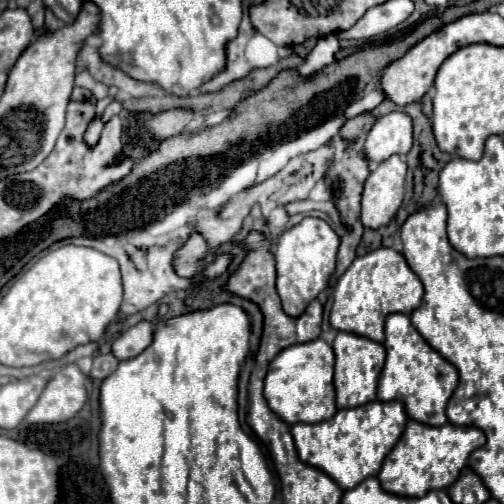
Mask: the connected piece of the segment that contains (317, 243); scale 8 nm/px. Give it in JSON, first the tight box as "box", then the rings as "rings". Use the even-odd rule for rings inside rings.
{"box":[276,218,340,318],"rings":[[[304,218],[294,228],[286,230],[276,240],[276,288],[282,300],[282,308],[288,316],[298,318],[306,306],[326,288],[328,278],[336,268],[336,254],[338,254],[340,238],[338,234],[320,218]]]}

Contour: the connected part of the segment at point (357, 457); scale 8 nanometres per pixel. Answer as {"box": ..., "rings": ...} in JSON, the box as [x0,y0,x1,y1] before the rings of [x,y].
{"box":[290,400,406,490],"rings":[[[376,400],[358,408],[338,410],[330,420],[318,424],[294,424],[290,430],[300,460],[326,472],[342,490],[350,490],[360,480],[380,472],[384,456],[400,440],[406,420],[402,404]]]}

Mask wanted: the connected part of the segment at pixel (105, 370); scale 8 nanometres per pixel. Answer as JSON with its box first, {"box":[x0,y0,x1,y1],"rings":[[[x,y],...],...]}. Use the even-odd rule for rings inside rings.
{"box":[90,354,118,380],"rings":[[[100,354],[100,356],[96,356],[94,362],[92,362],[90,376],[92,376],[94,380],[102,380],[102,378],[108,376],[116,366],[118,366],[118,360],[116,360],[112,354]]]}

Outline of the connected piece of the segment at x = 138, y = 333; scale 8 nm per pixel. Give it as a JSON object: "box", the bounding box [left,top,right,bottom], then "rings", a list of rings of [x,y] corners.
{"box":[112,320,154,360],"rings":[[[146,320],[138,322],[136,326],[128,328],[114,340],[112,354],[118,360],[128,360],[132,356],[138,356],[152,342],[152,332],[154,332],[152,322],[146,322]]]}

